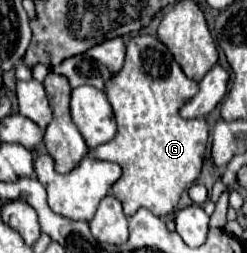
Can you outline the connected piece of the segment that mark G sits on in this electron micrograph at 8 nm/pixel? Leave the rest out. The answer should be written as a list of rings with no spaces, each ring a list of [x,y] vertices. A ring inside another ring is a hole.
[[[137,35],[127,43],[125,63],[119,73],[105,81],[105,95],[113,107],[117,133],[111,141],[97,145],[91,155],[99,161],[121,165],[123,173],[111,187],[123,203],[125,215],[145,207],[157,217],[175,211],[181,193],[191,187],[203,165],[207,147],[207,121],[183,119],[179,109],[197,93],[197,83],[183,75],[169,49],[153,35]]]

